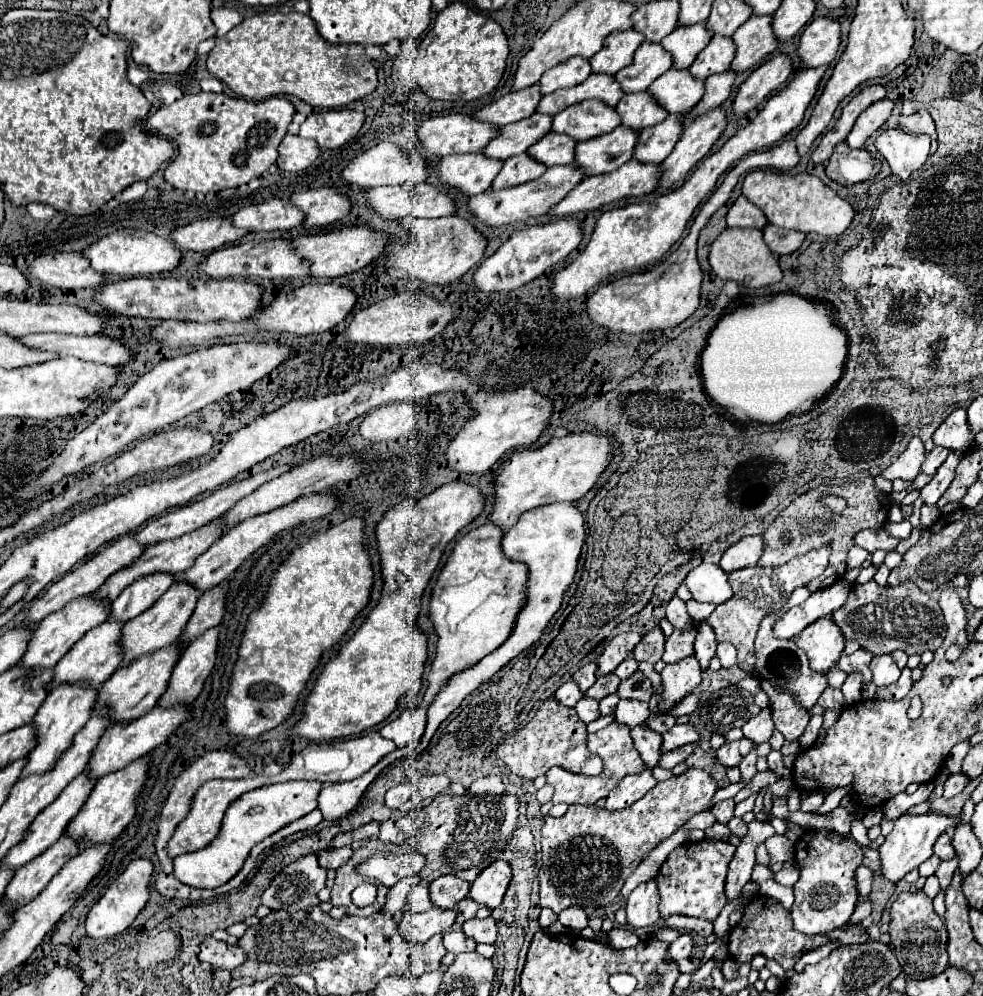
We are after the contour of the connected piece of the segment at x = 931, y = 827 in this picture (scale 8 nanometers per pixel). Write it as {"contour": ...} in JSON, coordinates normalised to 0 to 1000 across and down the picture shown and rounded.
{"contour":[[[918,817],[911,823],[909,833],[901,839],[901,845],[893,851],[895,855],[895,876],[897,882],[911,888],[916,886],[926,873],[934,871],[938,865],[942,865],[948,859],[948,849],[952,845],[952,841],[964,831],[970,829],[973,819],[970,821],[962,821],[962,819],[954,819],[954,817],[938,817],[938,819],[926,819],[926,817]]]}

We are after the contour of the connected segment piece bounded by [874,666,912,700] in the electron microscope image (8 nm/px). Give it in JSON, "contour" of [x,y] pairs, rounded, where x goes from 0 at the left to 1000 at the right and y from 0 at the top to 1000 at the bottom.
{"contour":[[[922,669],[922,671],[918,671],[918,679],[914,681],[914,685],[891,693],[893,699],[889,697],[889,701],[893,701],[893,703],[918,703],[926,695],[926,689],[928,689],[928,681],[926,681],[926,671]]]}

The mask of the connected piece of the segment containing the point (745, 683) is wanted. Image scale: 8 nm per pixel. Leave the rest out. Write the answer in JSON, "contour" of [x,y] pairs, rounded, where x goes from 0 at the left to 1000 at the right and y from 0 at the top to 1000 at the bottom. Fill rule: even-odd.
{"contour":[[[767,678],[755,682],[751,686],[751,689],[761,693],[766,699],[772,696],[775,692],[773,682]]]}

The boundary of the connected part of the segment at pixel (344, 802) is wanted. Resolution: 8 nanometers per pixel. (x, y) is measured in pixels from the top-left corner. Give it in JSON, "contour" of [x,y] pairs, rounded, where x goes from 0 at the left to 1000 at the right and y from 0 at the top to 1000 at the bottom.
{"contour":[[[405,751],[399,757],[391,759],[389,765],[385,765],[376,775],[368,777],[366,781],[358,783],[358,785],[344,785],[344,787],[330,787],[323,799],[323,809],[330,817],[332,823],[344,823],[350,817],[354,817],[366,803],[368,795],[376,789],[376,785],[399,765],[411,761],[415,755],[419,755],[419,751]]]}

